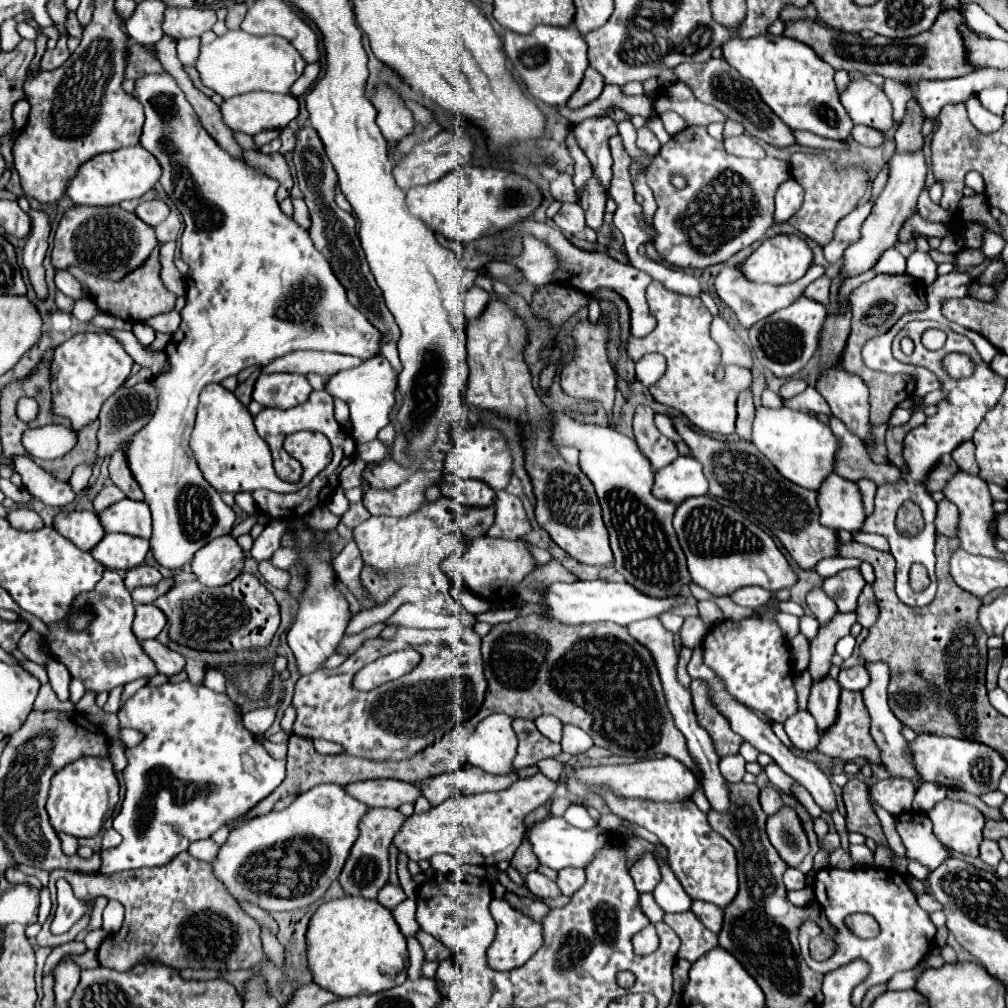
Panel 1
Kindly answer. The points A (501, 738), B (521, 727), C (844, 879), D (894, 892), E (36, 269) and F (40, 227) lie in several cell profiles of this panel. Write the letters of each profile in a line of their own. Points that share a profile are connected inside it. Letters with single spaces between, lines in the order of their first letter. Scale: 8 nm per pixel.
A
B
C D
E F

